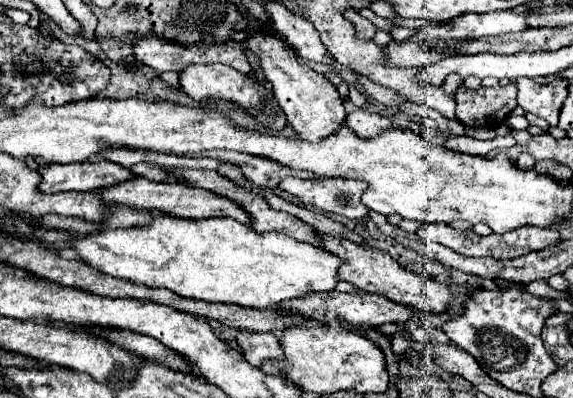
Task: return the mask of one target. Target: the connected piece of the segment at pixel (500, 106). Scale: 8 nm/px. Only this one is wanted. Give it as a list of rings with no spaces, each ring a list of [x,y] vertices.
[[[462,85],[456,93],[456,117],[468,127],[496,129],[514,109],[514,99],[514,85],[480,87],[474,91]]]

